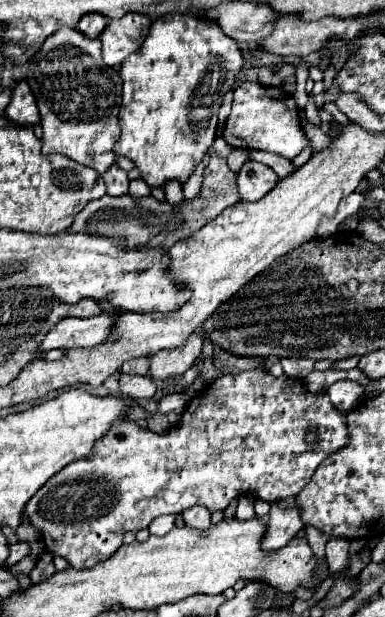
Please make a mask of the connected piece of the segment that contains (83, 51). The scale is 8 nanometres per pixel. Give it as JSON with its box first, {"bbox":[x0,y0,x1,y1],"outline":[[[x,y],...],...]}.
{"bbox":[27,27,121,173],"outline":[[[61,27],[35,53],[33,63],[29,63],[29,69],[27,69],[27,83],[37,99],[37,107],[41,113],[41,127],[43,127],[41,141],[43,141],[45,155],[63,153],[69,159],[77,159],[77,163],[93,167],[97,173],[105,173],[115,159],[113,145],[119,139],[117,115],[121,105],[121,77],[117,69],[107,67],[105,61],[101,59],[101,41],[85,37],[77,29]]]}

